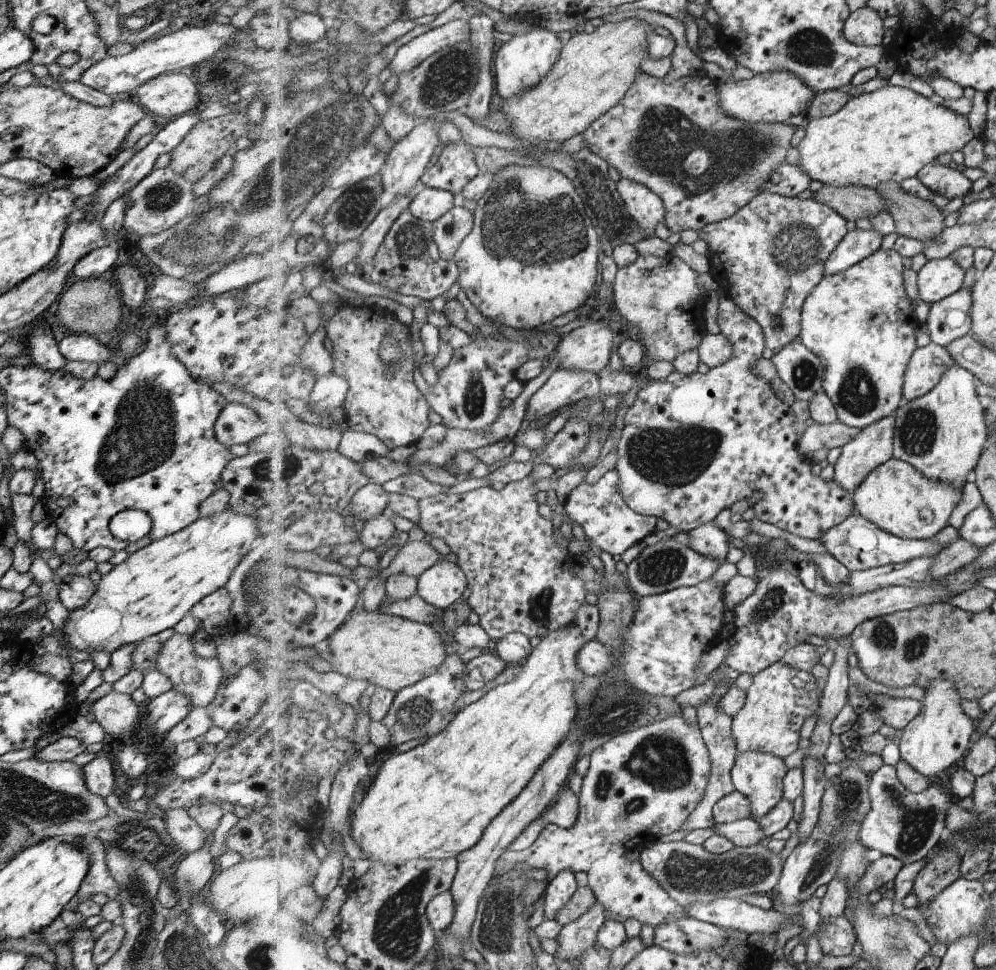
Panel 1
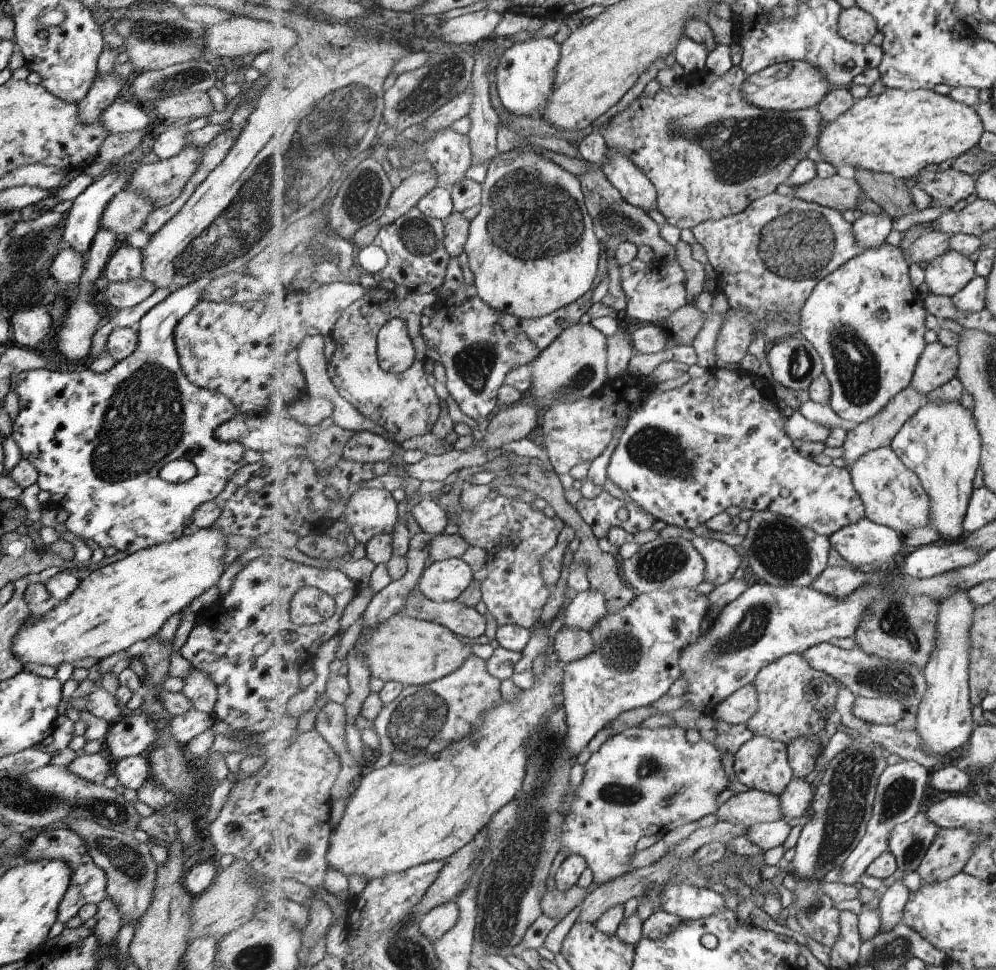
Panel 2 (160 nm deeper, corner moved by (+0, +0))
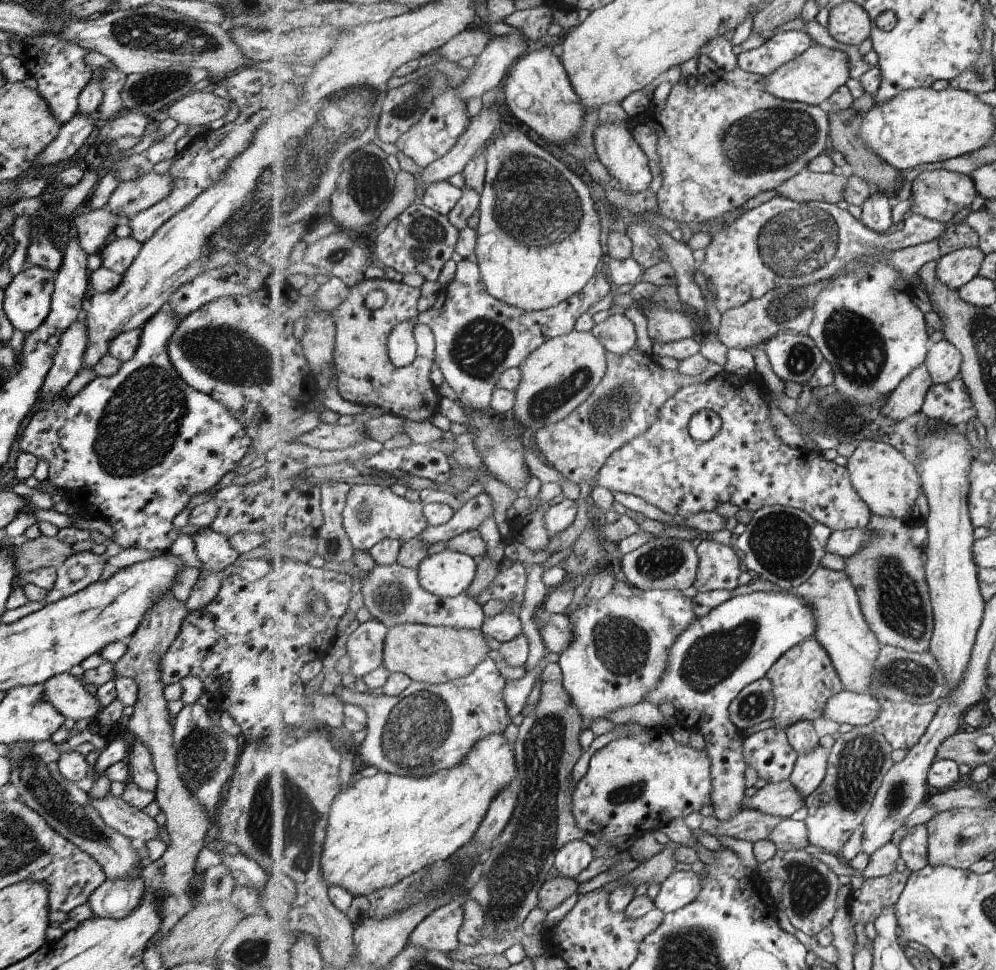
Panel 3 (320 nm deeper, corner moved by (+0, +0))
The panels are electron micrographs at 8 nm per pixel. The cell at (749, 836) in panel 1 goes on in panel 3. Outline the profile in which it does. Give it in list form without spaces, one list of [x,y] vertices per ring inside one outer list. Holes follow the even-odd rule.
[[[785,819],[775,826],[767,840],[773,840],[779,851],[801,850],[810,844],[809,827],[805,820]]]

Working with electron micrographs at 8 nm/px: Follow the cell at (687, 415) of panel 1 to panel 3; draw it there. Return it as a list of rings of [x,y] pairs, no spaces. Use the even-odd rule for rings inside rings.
[[[722,372],[708,382],[685,387],[666,403],[660,417],[645,434],[635,437],[608,458],[601,474],[598,474],[597,484],[610,492],[640,496],[665,512],[679,513],[682,518],[698,512],[715,511],[720,503],[734,502],[740,508],[754,512],[765,505],[795,507],[811,513],[813,518],[834,531],[865,529],[872,520],[873,512],[853,486],[850,470],[825,460],[819,451],[801,452],[801,449],[785,444],[772,427],[770,410],[769,402],[763,400],[753,386],[743,384],[735,373]],[[703,410],[715,410],[722,416],[723,428],[711,440],[695,440],[690,431],[693,415]],[[809,456],[813,458],[813,470],[807,470]]]

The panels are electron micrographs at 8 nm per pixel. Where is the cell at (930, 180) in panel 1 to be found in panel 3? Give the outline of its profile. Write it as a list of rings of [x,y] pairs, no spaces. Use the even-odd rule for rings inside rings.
[[[944,169],[923,171],[916,176],[911,184],[911,197],[914,201],[911,212],[940,223],[949,222],[963,208],[971,208],[973,200],[980,195],[969,175],[949,172]]]

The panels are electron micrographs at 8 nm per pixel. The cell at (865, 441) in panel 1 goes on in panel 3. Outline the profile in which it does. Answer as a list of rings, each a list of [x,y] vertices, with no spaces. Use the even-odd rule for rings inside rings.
[[[925,364],[918,366],[891,393],[881,410],[898,421],[922,411],[928,390],[934,385],[933,377]]]

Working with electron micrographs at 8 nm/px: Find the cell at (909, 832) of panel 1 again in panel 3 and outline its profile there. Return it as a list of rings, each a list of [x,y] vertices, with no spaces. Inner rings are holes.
[[[919,825],[909,829],[912,833],[902,840],[897,838],[897,844],[907,868],[918,871],[930,864],[928,828]]]

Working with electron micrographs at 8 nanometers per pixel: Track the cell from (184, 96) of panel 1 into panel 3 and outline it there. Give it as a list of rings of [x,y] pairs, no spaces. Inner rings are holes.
[[[193,91],[184,98],[173,102],[167,108],[169,118],[188,126],[206,127],[212,120],[223,118],[229,102],[213,92]]]

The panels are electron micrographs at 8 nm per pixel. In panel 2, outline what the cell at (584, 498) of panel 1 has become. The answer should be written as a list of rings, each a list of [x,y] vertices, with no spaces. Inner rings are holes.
[[[604,491],[596,498],[580,499],[576,504],[577,512],[599,538],[607,538],[609,530],[614,526],[623,528],[629,538],[637,532],[649,530],[656,519],[650,514],[641,512],[634,502],[615,498],[613,494]]]

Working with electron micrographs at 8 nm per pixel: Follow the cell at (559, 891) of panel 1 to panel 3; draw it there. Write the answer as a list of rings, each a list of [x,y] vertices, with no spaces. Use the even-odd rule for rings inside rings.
[[[575,839],[559,849],[554,866],[561,876],[576,879],[594,861],[594,848],[583,840]]]

